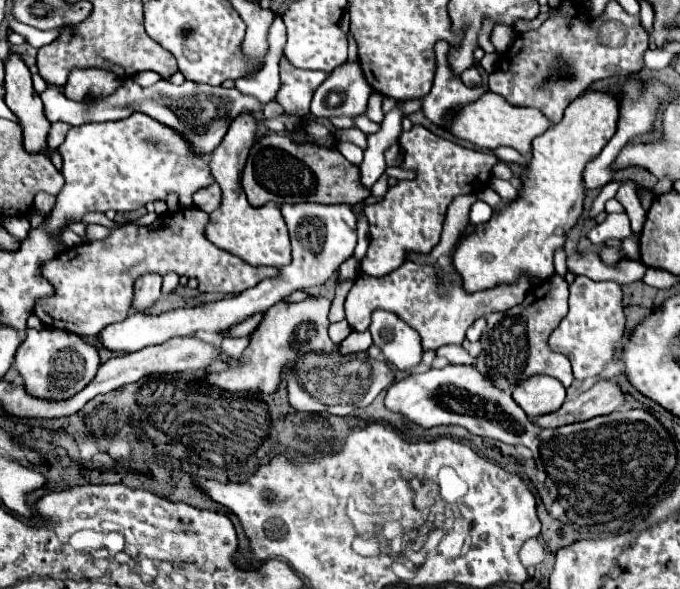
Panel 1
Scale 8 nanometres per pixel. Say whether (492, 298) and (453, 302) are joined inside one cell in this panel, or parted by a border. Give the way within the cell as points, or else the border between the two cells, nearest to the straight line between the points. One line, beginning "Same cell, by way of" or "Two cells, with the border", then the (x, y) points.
Same cell, by way of (473, 300)

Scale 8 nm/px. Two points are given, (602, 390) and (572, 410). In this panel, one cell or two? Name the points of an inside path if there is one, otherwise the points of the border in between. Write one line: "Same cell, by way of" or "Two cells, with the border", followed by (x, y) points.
Same cell, by way of (578, 402)

